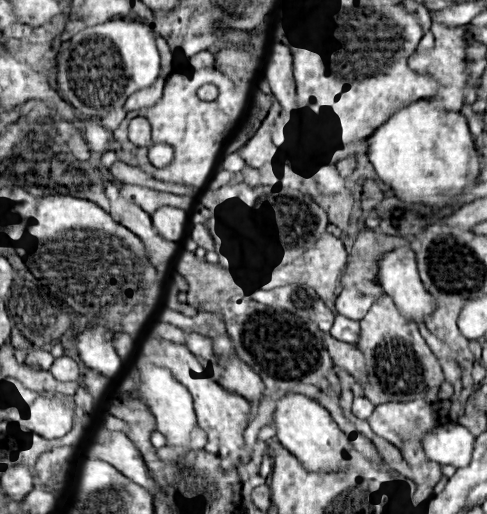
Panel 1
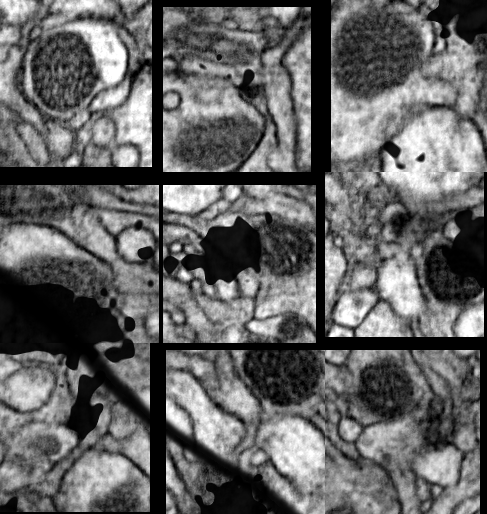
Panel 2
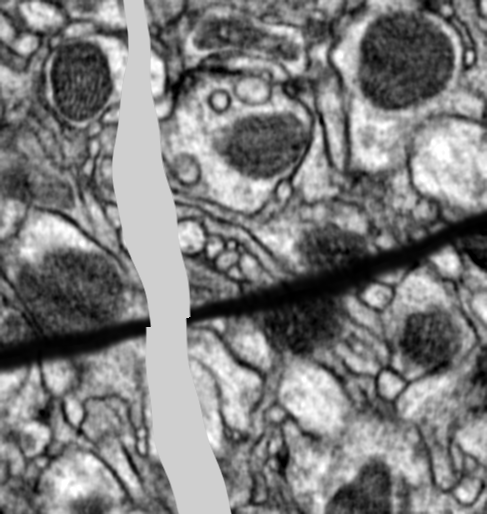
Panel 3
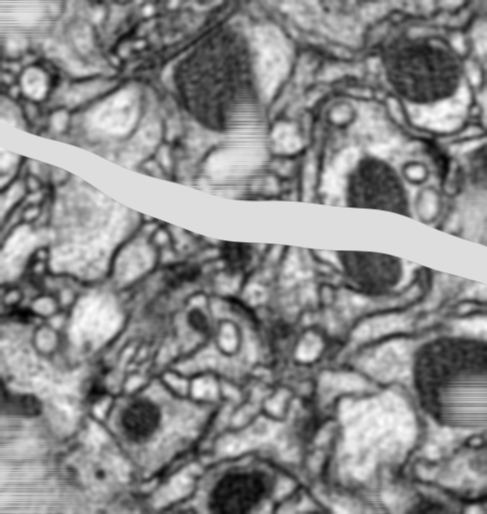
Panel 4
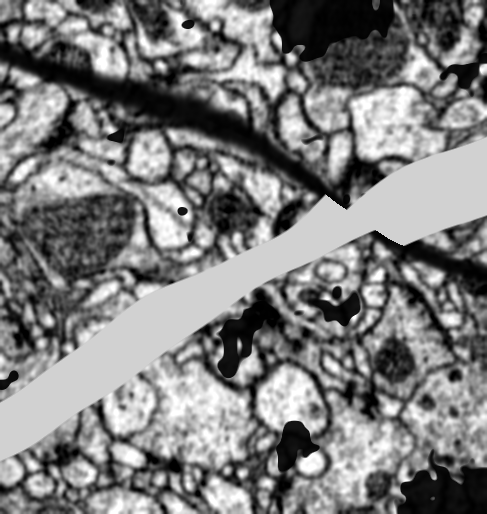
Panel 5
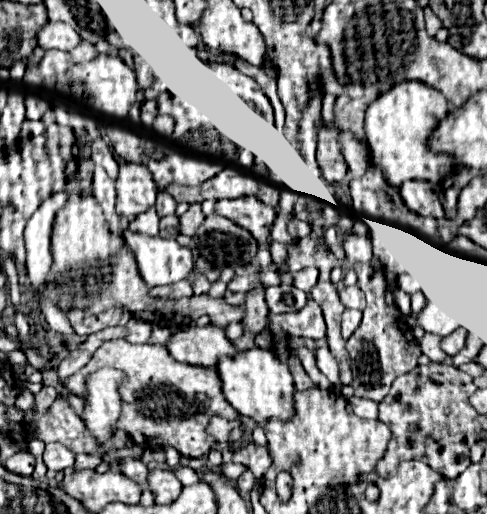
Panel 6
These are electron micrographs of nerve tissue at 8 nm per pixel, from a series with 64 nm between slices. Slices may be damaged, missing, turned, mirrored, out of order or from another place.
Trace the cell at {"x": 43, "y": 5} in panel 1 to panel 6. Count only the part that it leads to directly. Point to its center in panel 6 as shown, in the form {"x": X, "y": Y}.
{"x": 59, "y": 36}

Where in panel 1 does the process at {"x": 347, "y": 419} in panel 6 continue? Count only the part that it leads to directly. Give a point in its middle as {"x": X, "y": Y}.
{"x": 340, "y": 512}

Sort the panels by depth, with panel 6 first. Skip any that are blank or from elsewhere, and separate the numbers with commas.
6, 5, 4, 3, 2, 1

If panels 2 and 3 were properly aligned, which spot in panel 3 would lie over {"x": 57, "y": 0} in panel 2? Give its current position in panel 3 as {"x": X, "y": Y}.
{"x": 75, "y": 9}

